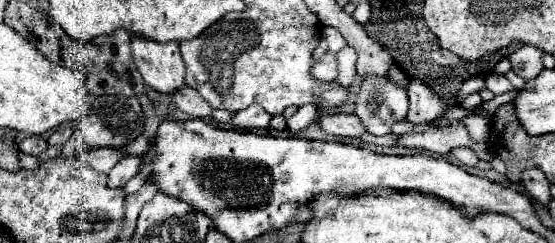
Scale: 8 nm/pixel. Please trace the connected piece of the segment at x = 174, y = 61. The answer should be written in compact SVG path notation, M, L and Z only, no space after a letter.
M133 35L131 49L133 49L137 71L143 75L143 81L149 87L153 87L155 91L161 91L161 93L173 93L173 91L177 91L177 87L185 85L185 63L181 59L177 43L173 43L173 41L171 43L157 43L157 41Z

